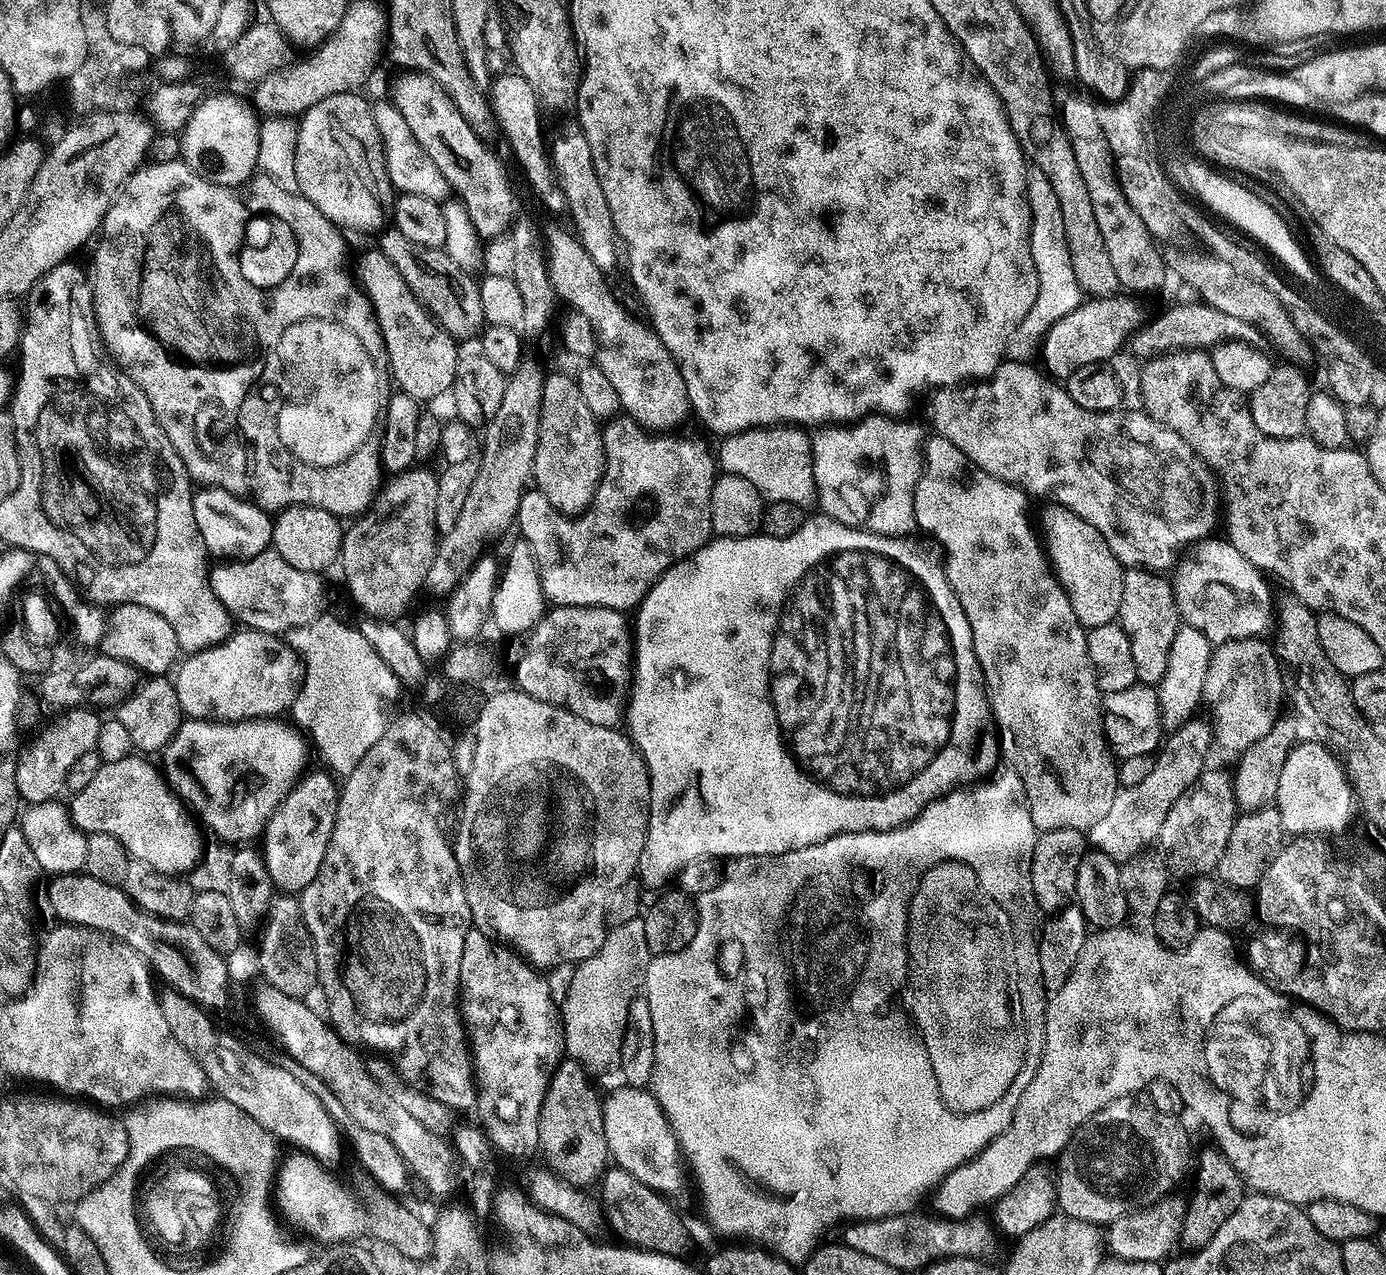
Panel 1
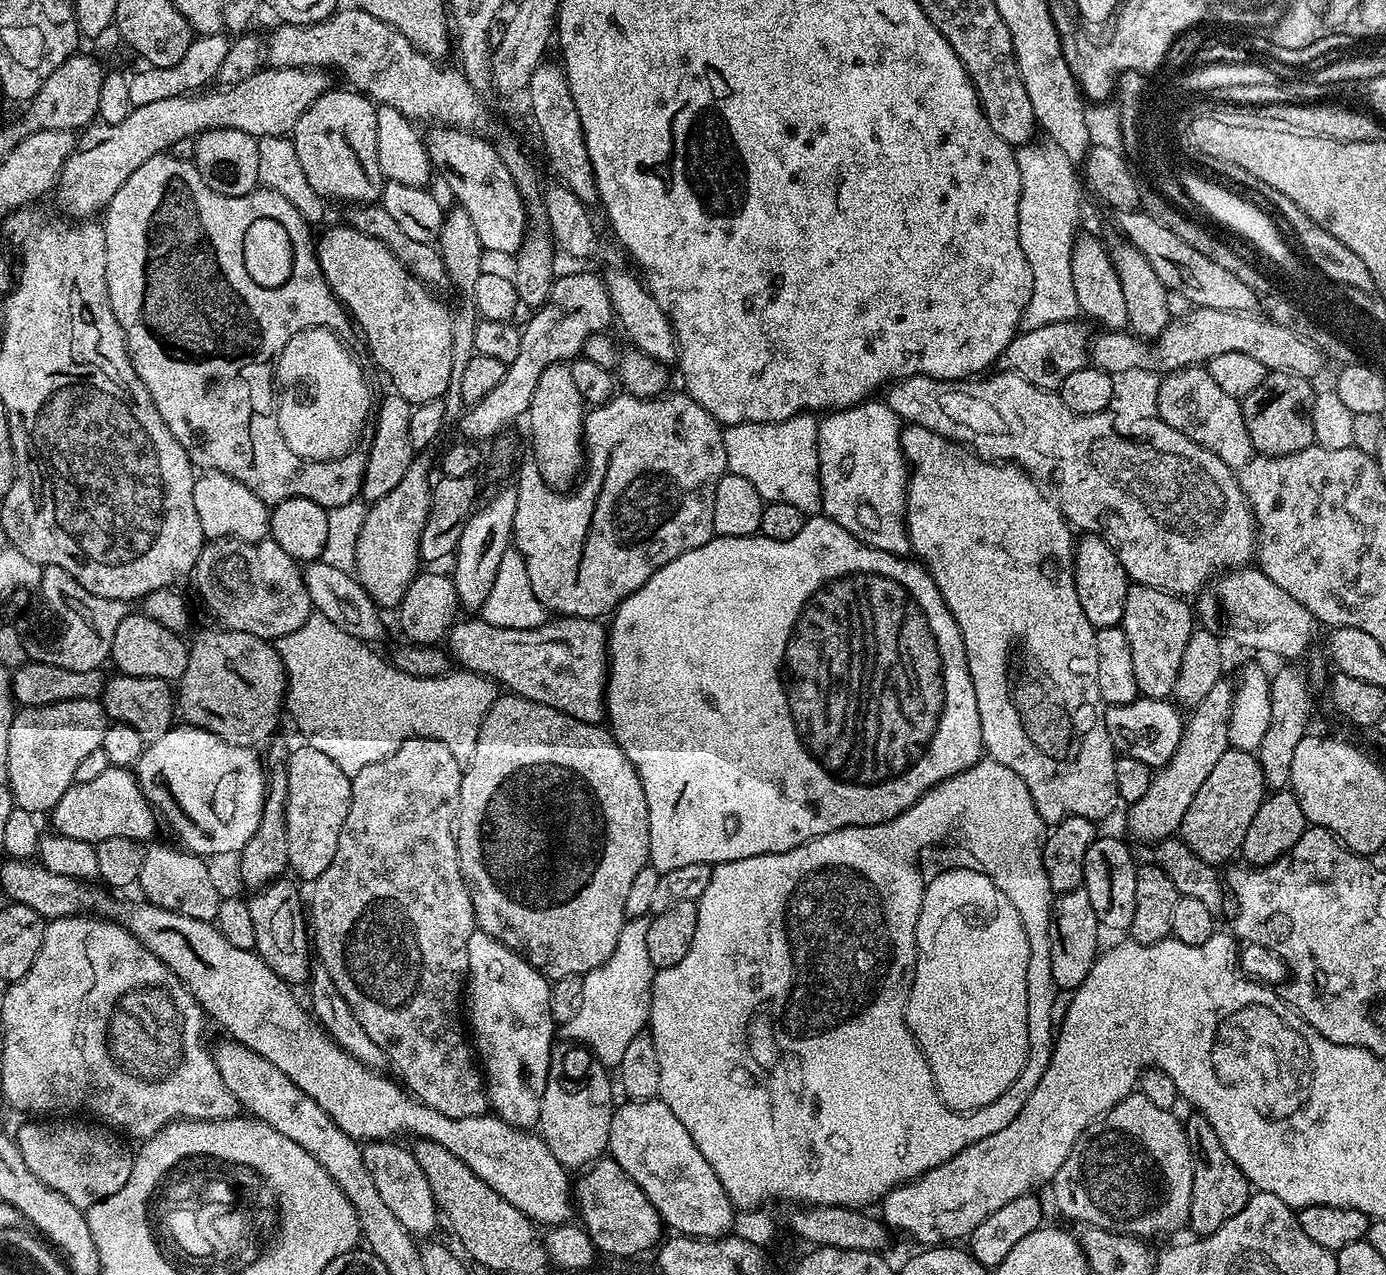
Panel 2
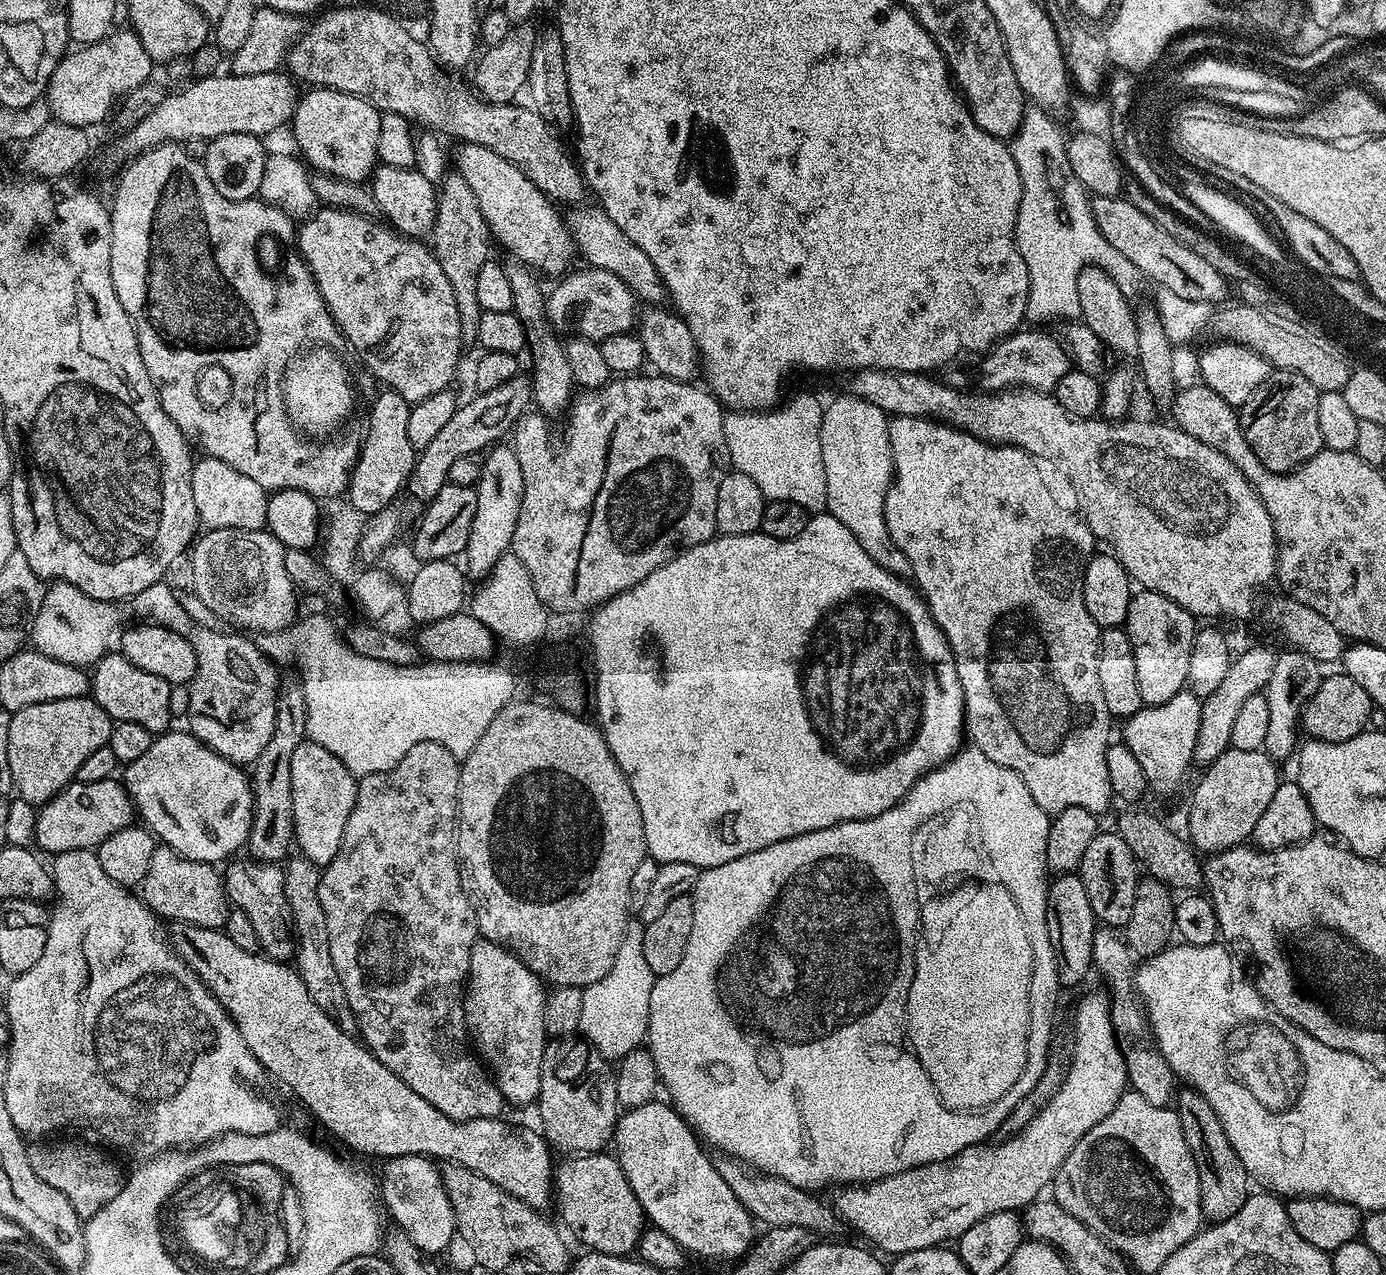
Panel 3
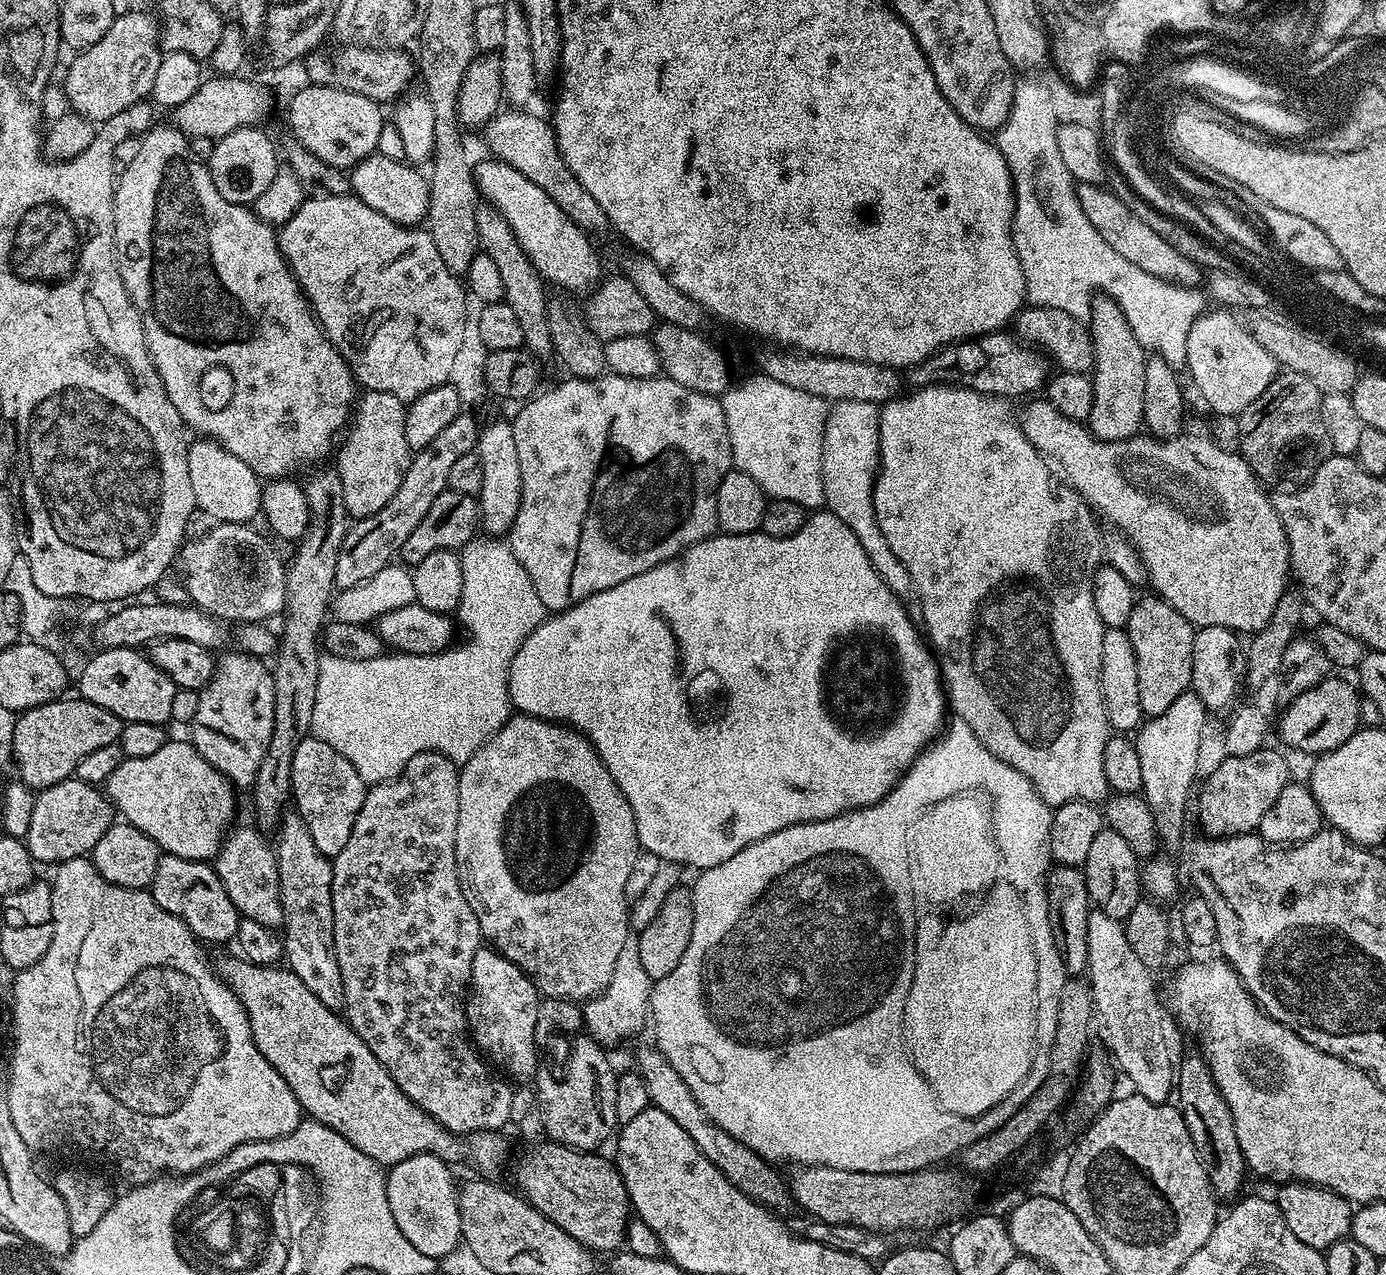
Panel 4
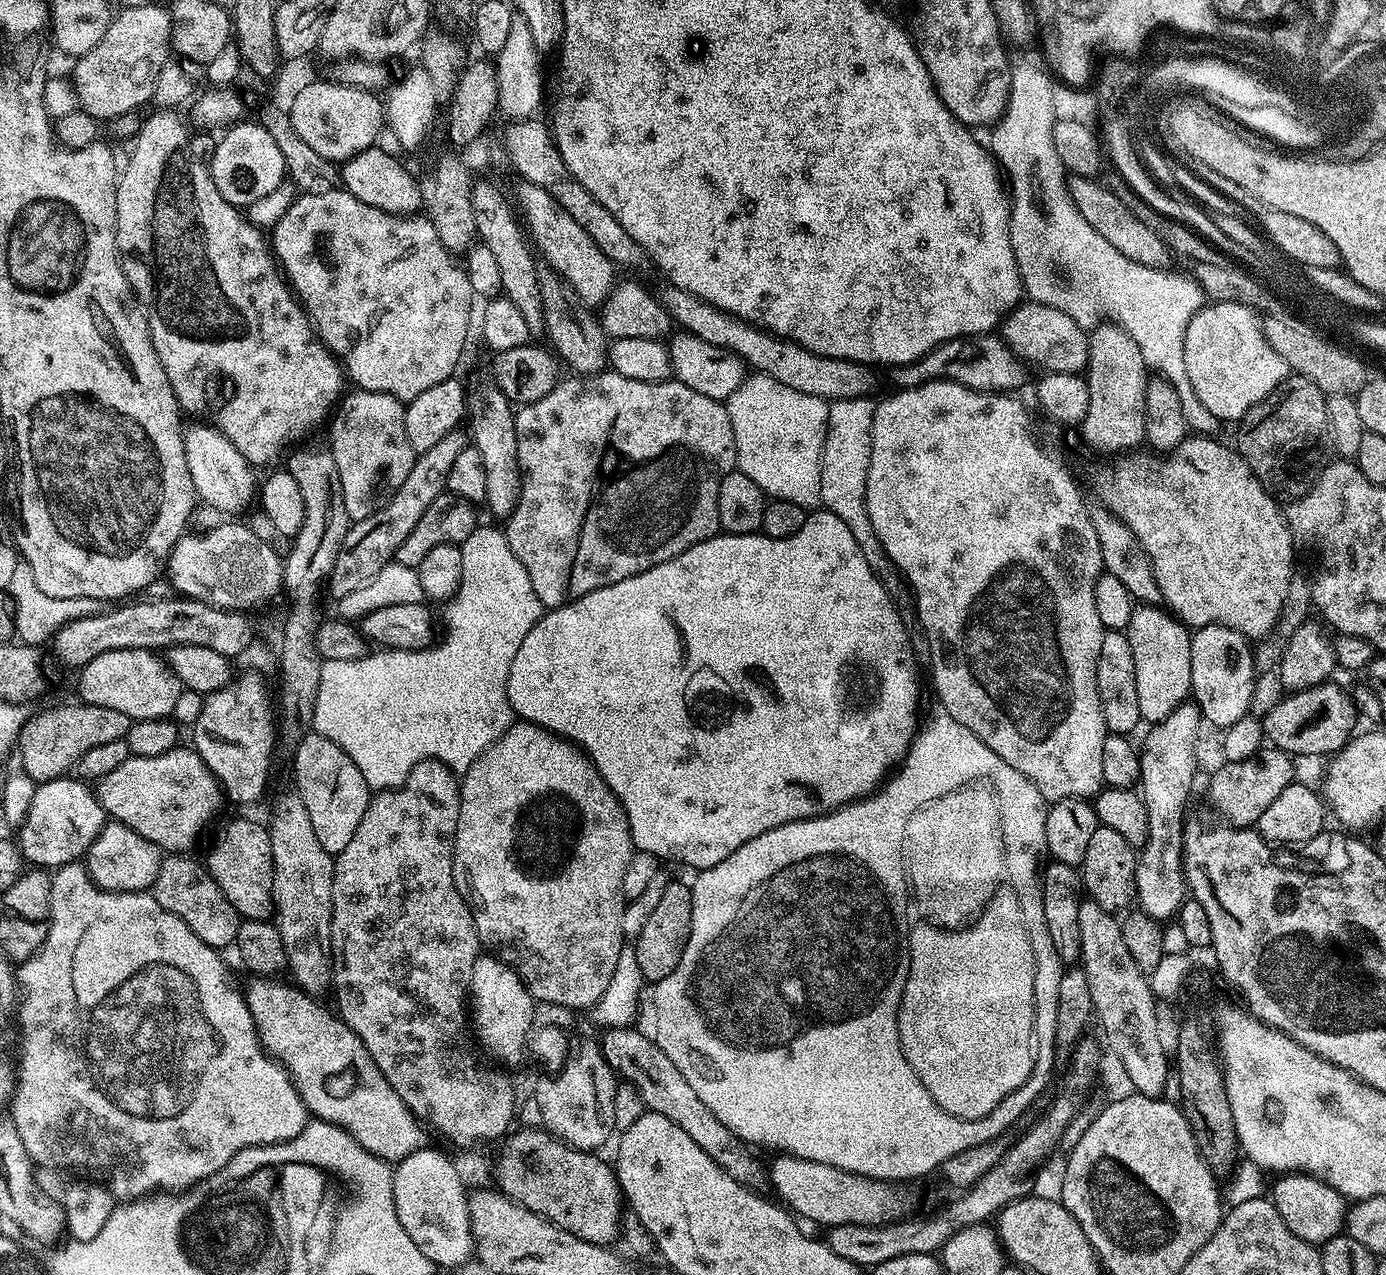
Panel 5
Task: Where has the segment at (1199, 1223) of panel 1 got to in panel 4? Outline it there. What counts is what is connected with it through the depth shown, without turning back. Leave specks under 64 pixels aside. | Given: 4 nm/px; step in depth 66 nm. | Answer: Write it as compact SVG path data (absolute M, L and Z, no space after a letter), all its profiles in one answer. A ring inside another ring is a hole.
M1199 1055L1184 1056L1181 1060L1179 1057L1178 1071L1174 1076L1174 1100L1186 1122L1186 1130L1190 1130L1190 1142L1194 1142L1198 1162L1202 1162L1206 1170L1206 1178L1217 1201L1231 1201L1239 1197L1240 1187L1244 1184L1244 1172L1246 1173L1242 1146L1238 1146L1238 1134L1234 1130L1230 1108L1220 1096L1207 1062Z

